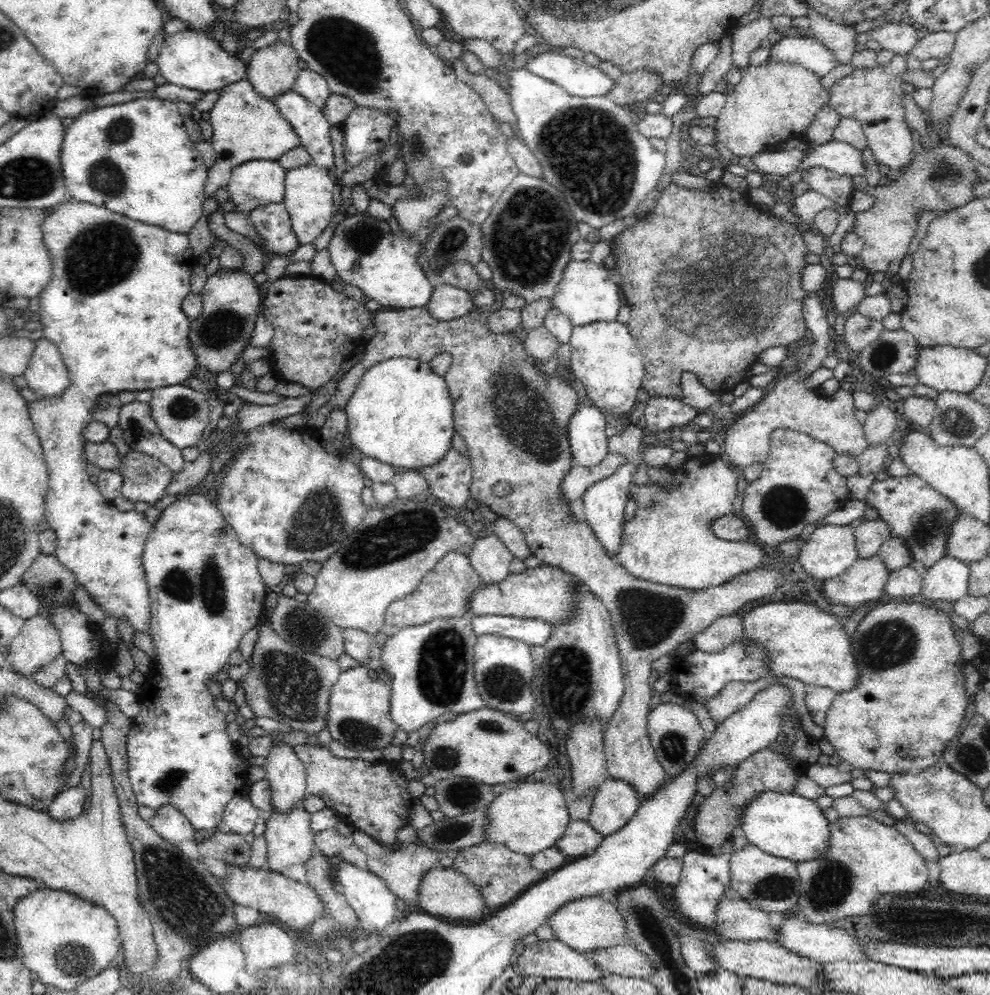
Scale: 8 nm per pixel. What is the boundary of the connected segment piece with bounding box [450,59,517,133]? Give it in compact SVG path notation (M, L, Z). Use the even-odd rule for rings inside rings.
M455 59L450 63L450 67L460 81L463 81L479 93L487 109L498 121L506 122L517 133L517 118L512 110L507 91L500 88L494 80L488 78L483 72L478 75L468 72L461 59Z

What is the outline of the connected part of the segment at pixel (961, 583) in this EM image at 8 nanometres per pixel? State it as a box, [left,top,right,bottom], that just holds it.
[921,556,969,602]

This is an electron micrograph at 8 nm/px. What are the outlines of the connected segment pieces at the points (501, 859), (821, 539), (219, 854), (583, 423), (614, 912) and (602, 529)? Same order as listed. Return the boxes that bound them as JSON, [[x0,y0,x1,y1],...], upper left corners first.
[[453,841,546,910],[800,526,857,580],[197,831,251,866],[568,407,607,465],[547,896,633,953],[582,461,636,559]]

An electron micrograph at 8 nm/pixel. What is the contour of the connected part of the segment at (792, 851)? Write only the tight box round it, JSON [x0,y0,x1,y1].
[739,791,829,863]

